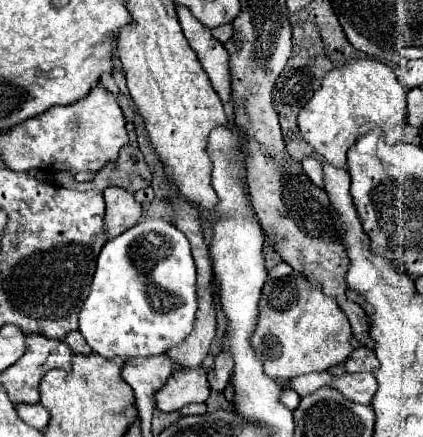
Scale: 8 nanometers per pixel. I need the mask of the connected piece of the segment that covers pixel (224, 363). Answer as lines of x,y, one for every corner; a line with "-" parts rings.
220,353
208,371
208,383
210,383
212,391
222,393
226,389
228,381
230,381
230,357
226,357
226,353

